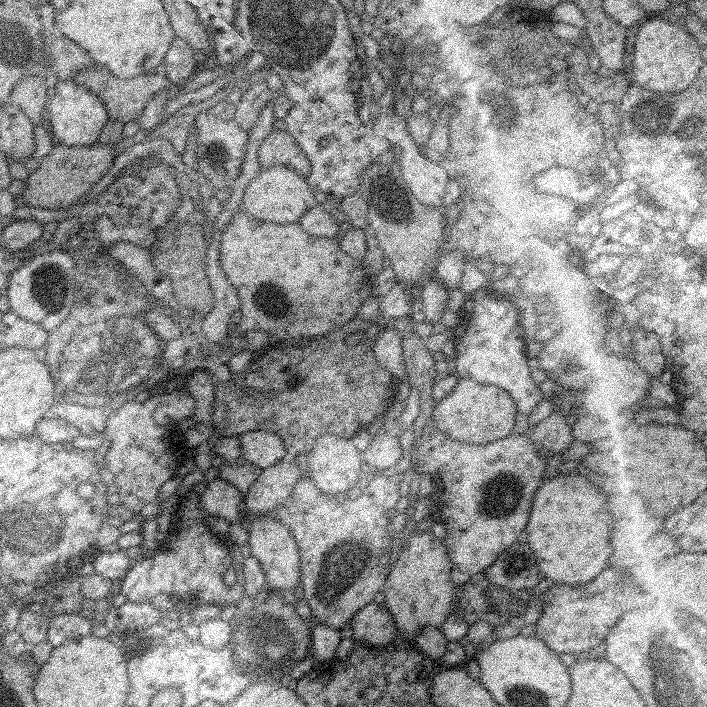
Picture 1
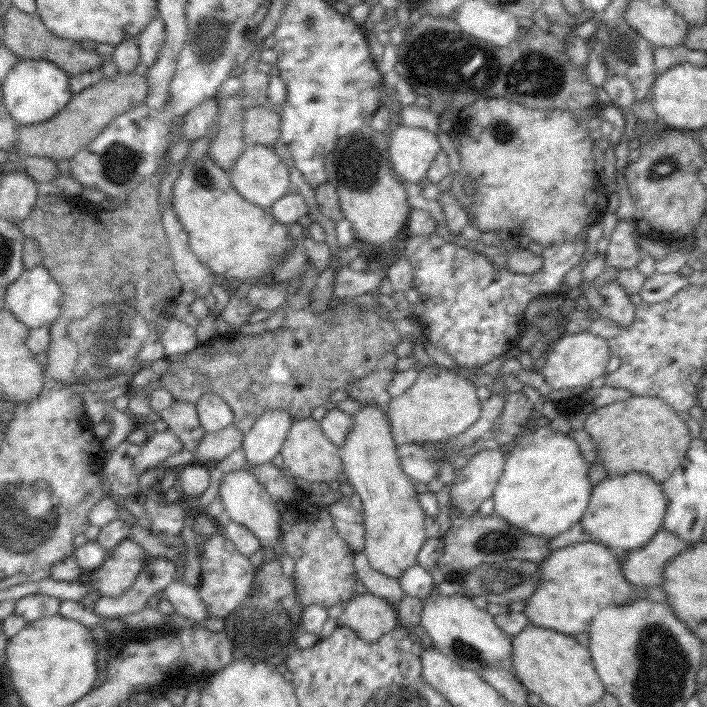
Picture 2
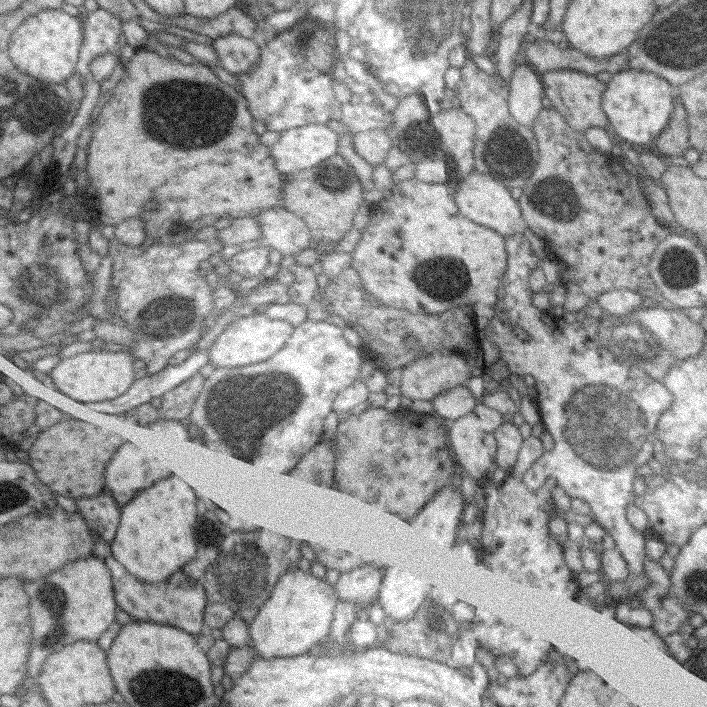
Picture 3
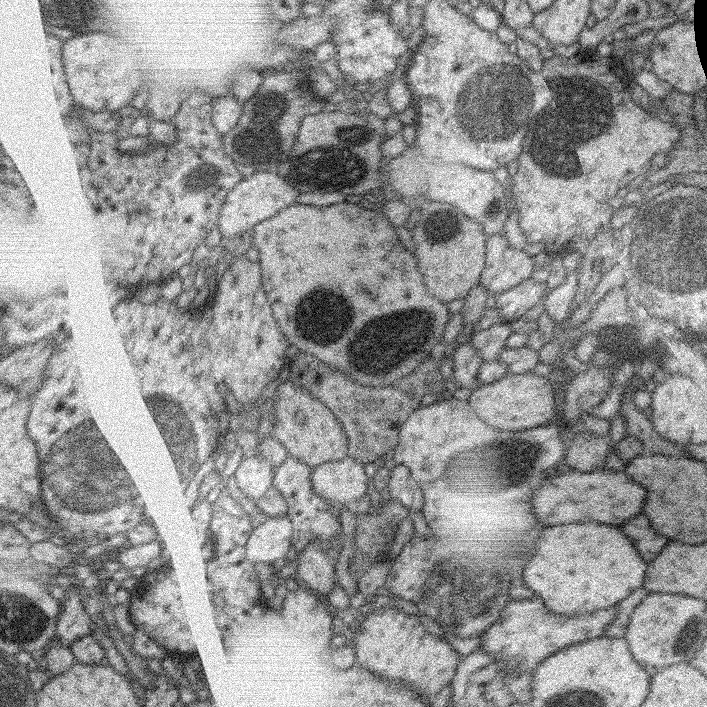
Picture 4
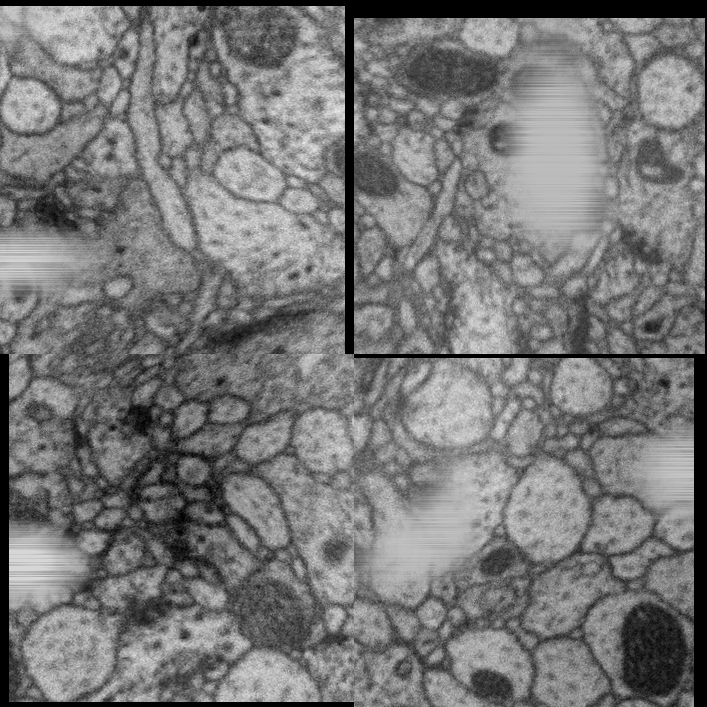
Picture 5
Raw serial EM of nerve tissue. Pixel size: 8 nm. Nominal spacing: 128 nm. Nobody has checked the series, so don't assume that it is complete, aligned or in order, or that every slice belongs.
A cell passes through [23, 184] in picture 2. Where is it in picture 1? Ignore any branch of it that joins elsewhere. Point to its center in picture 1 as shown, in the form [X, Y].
[22, 234]

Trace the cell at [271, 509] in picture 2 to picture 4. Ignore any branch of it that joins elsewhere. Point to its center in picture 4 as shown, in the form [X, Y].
[311, 629]

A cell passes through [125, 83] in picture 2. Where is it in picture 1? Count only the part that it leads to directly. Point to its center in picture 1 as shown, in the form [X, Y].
[64, 177]

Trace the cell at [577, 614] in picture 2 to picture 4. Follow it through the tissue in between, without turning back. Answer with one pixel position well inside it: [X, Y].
[525, 636]

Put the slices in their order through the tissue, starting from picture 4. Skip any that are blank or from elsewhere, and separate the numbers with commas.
4, 3, 1, 5, 2

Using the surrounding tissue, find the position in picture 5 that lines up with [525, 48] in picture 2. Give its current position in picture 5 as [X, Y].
[520, 53]

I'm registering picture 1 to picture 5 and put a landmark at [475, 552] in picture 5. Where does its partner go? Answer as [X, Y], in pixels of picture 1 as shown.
[496, 556]

